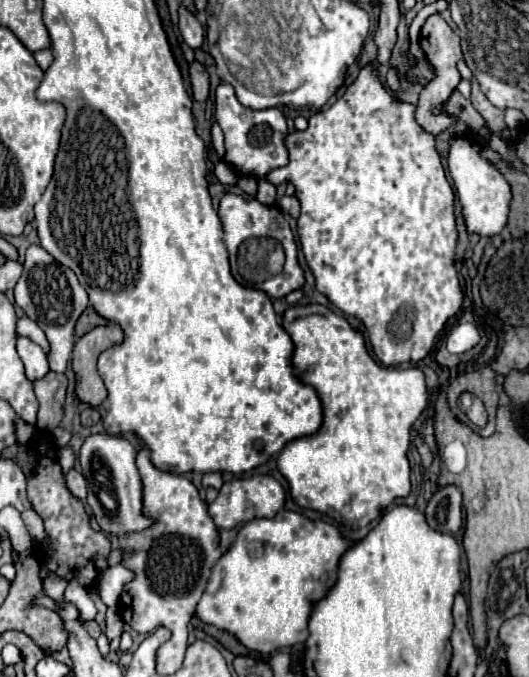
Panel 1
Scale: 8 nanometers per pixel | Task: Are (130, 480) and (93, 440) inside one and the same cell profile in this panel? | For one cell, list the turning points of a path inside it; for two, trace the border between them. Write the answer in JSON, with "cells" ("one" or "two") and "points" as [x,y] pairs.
{"cells":"one","points":[[131,473]]}

